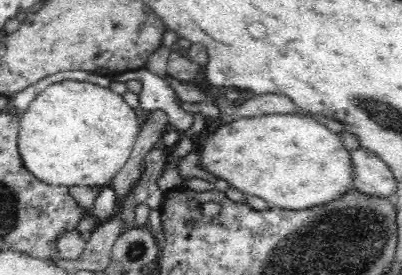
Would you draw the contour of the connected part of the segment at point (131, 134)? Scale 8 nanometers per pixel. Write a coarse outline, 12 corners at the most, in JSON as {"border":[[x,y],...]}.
{"border":[[48,85],[20,115],[25,168],[109,185],[140,133],[109,87]]}

